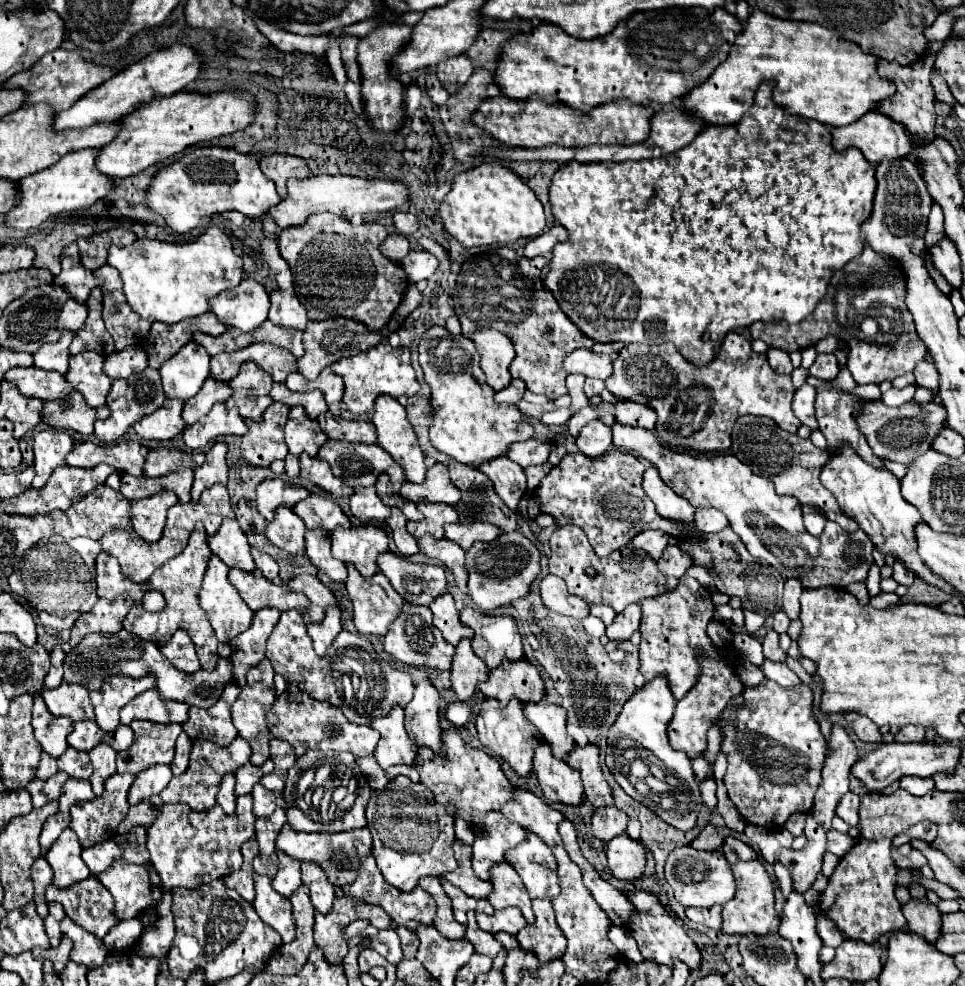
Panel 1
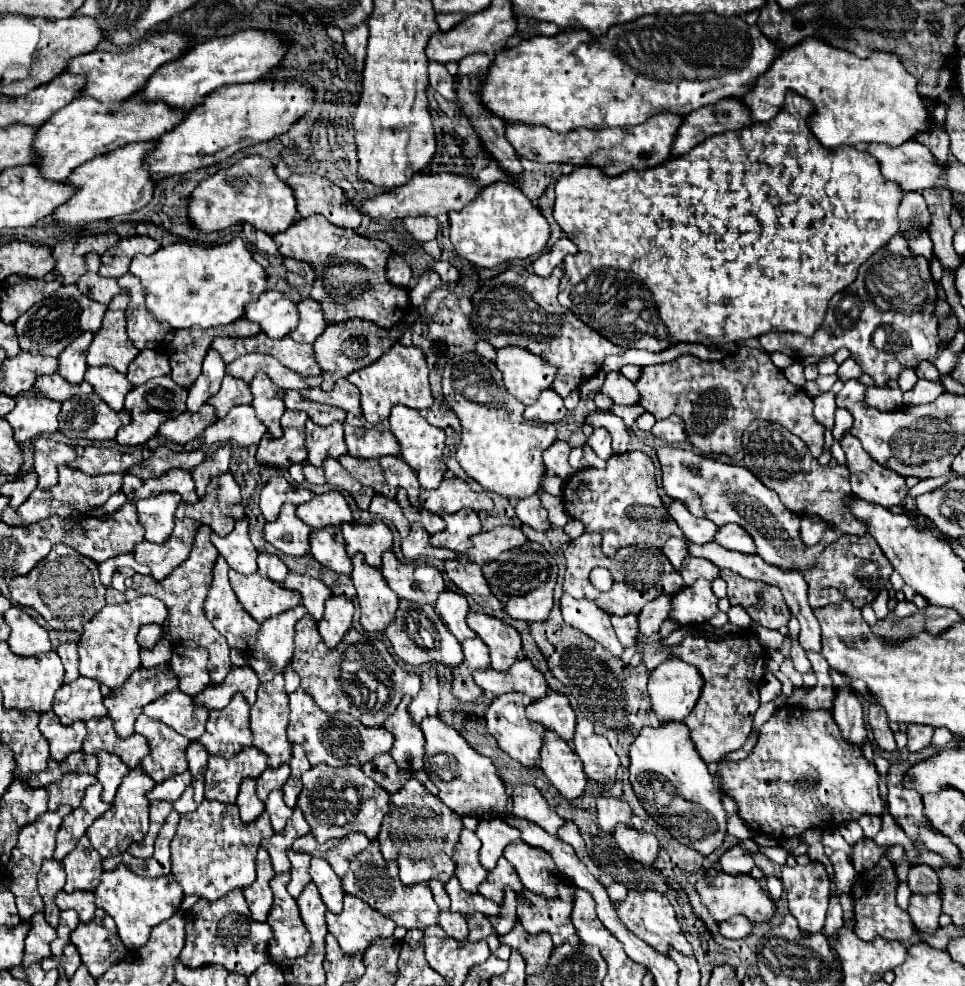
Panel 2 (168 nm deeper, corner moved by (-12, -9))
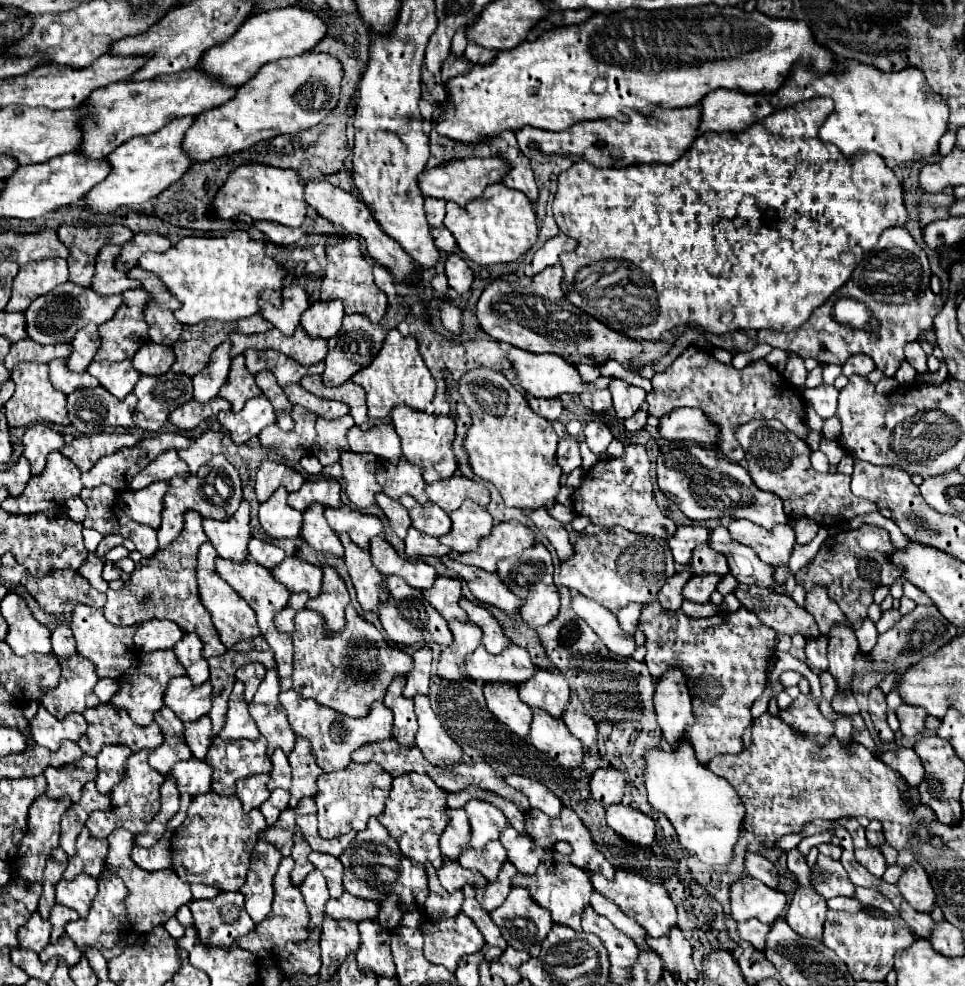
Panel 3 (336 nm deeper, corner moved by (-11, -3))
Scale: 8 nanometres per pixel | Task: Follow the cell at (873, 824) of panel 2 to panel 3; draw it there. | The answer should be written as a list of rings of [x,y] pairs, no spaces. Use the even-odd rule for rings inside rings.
[[[871,821],[869,827],[867,827],[867,843],[871,847],[879,847],[885,843],[885,837],[883,837],[883,831],[879,827],[879,821]]]

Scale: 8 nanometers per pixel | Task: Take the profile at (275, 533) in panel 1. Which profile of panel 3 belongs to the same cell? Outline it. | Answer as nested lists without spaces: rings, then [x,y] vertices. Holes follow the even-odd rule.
[[[279,487],[265,503],[261,503],[259,523],[275,539],[299,537],[301,513],[287,505],[285,487]]]

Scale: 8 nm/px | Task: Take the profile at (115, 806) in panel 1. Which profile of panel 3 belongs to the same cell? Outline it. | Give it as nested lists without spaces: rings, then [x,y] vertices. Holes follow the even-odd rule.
[[[143,749],[139,753],[133,753],[129,759],[127,759],[127,773],[123,777],[123,781],[111,791],[113,795],[113,803],[115,803],[115,809],[105,813],[105,815],[97,815],[91,813],[89,819],[87,819],[87,829],[91,831],[93,837],[97,839],[105,839],[113,829],[117,827],[125,827],[127,831],[139,835],[147,829],[147,825],[151,823],[151,819],[159,813],[159,805],[161,805],[161,793],[159,793],[159,787],[163,783],[163,775],[155,769],[149,767],[147,763],[147,757],[149,757],[149,749]]]

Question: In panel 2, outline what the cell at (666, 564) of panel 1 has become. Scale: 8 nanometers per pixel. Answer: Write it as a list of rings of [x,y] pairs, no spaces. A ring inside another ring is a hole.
[[[684,557],[682,567],[680,567],[680,575],[684,579],[686,585],[692,585],[698,579],[706,579],[706,581],[714,581],[720,575],[720,569],[716,565],[712,565],[706,559],[698,559],[698,557]]]

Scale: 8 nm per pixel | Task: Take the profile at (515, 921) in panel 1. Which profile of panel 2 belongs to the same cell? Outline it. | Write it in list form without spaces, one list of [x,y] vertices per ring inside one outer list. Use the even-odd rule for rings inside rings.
[[[508,889],[508,893],[506,893],[504,899],[506,899],[506,901],[504,901],[504,905],[500,907],[500,915],[498,915],[498,917],[490,917],[490,923],[492,923],[492,927],[496,929],[498,935],[510,933],[510,931],[514,929],[514,925],[518,923],[518,913],[516,913],[516,909],[518,909],[518,899],[516,899],[516,893],[512,893],[512,891]]]

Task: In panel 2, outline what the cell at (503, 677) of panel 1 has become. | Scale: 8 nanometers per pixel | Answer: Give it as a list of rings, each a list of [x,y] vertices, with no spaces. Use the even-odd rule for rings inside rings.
[[[530,659],[516,661],[508,671],[476,671],[474,681],[492,697],[500,697],[510,691],[520,691],[528,699],[538,701],[548,695],[548,683],[544,675],[530,663]]]

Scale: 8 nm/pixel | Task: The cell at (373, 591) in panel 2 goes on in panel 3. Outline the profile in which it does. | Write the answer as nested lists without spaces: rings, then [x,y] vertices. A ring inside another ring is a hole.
[[[339,533],[339,539],[345,547],[343,561],[353,581],[357,601],[365,611],[377,611],[379,603],[383,603],[383,587],[379,587],[379,583],[383,583],[383,575],[371,563],[369,551],[351,543],[347,533]]]

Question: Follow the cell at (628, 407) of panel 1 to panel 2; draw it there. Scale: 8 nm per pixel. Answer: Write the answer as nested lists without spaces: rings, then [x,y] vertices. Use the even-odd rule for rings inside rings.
[[[666,417],[654,423],[654,427],[650,429],[658,439],[662,439],[664,443],[672,445],[672,443],[680,443],[684,441],[684,423],[680,421],[680,417]]]

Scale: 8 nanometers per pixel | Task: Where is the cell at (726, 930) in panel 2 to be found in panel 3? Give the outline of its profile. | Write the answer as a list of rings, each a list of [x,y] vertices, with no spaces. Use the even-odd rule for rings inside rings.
[[[749,919],[747,923],[741,923],[739,925],[739,935],[749,941],[757,951],[765,953],[765,945],[767,945],[767,933],[771,931],[771,927],[755,921],[755,919]]]

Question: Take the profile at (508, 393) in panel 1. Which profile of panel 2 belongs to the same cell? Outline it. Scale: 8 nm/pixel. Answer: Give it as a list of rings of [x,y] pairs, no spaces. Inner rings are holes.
[[[552,389],[542,391],[540,397],[524,409],[524,419],[538,421],[538,423],[556,423],[556,421],[562,421],[564,415],[566,415],[564,401]]]

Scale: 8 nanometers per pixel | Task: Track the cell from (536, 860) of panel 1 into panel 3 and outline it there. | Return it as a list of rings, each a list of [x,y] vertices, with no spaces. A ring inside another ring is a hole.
[[[507,825],[499,833],[499,841],[507,849],[509,861],[517,867],[519,873],[525,873],[525,875],[535,873],[535,869],[539,867],[541,859],[545,857],[545,849],[543,847],[537,849],[537,845],[531,843],[531,839],[527,839],[527,835],[521,835],[511,825]]]

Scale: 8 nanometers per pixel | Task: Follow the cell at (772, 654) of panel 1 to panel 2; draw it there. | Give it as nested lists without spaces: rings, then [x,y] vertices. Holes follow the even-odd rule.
[[[784,659],[784,663],[780,665],[780,671],[794,683],[794,687],[800,687],[802,685],[802,675],[794,669],[794,665],[792,665],[790,659]]]

